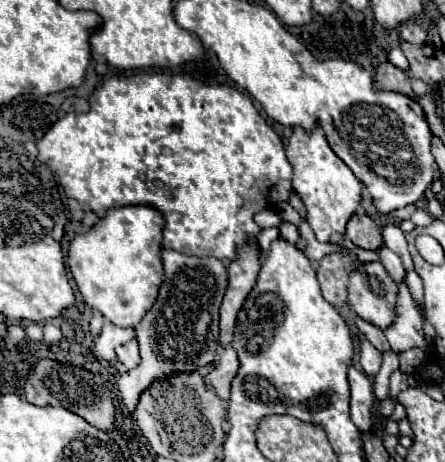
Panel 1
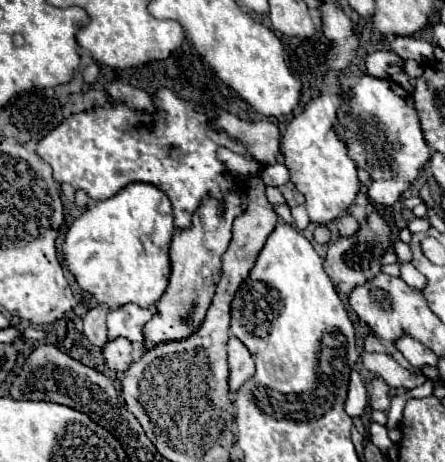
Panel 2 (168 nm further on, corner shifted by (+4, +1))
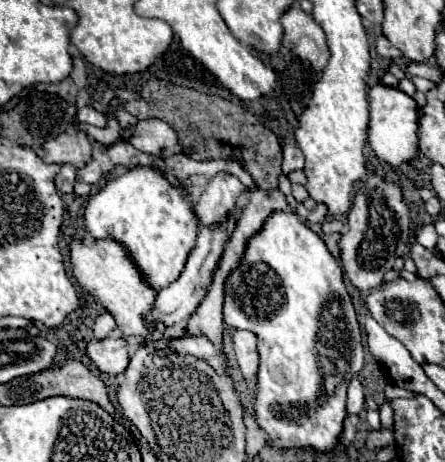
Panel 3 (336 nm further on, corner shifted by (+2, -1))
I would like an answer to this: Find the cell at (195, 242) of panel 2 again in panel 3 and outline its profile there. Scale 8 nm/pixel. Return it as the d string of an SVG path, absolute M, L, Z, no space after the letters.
M220 172L216 174L202 196L198 198L198 204L194 208L194 214L198 218L198 226L214 228L228 220L230 214L238 210L238 198L242 196L246 188L240 184L240 180L232 174Z

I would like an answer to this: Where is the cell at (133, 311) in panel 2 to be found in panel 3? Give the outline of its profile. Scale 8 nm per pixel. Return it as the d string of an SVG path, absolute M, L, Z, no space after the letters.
M226 220L222 226L216 226L216 228L200 228L198 230L198 238L196 238L196 246L192 248L192 252L188 254L188 262L184 266L184 272L180 274L180 278L176 282L172 282L168 288L160 290L154 304L152 304L152 310L148 310L144 314L144 320L146 324L152 328L152 332L160 332L164 334L164 330L168 330L171 336L179 336L186 324L190 314L196 310L196 306L202 302L206 290L208 290L208 284L212 280L212 274L216 270L216 264L222 256L222 250L224 250L224 242L230 238L234 230L234 220Z

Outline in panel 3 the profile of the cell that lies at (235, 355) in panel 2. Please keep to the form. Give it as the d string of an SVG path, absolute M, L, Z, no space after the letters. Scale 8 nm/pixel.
M234 330L232 342L236 350L236 362L240 366L242 378L252 382L258 372L258 352L256 352L256 336L246 330Z

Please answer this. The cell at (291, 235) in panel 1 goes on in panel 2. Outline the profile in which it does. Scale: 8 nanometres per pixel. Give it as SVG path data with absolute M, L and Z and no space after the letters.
M294 206L294 208L292 208L292 216L294 216L294 226L296 226L298 230L304 230L304 228L310 224L308 212L306 212L304 206Z

